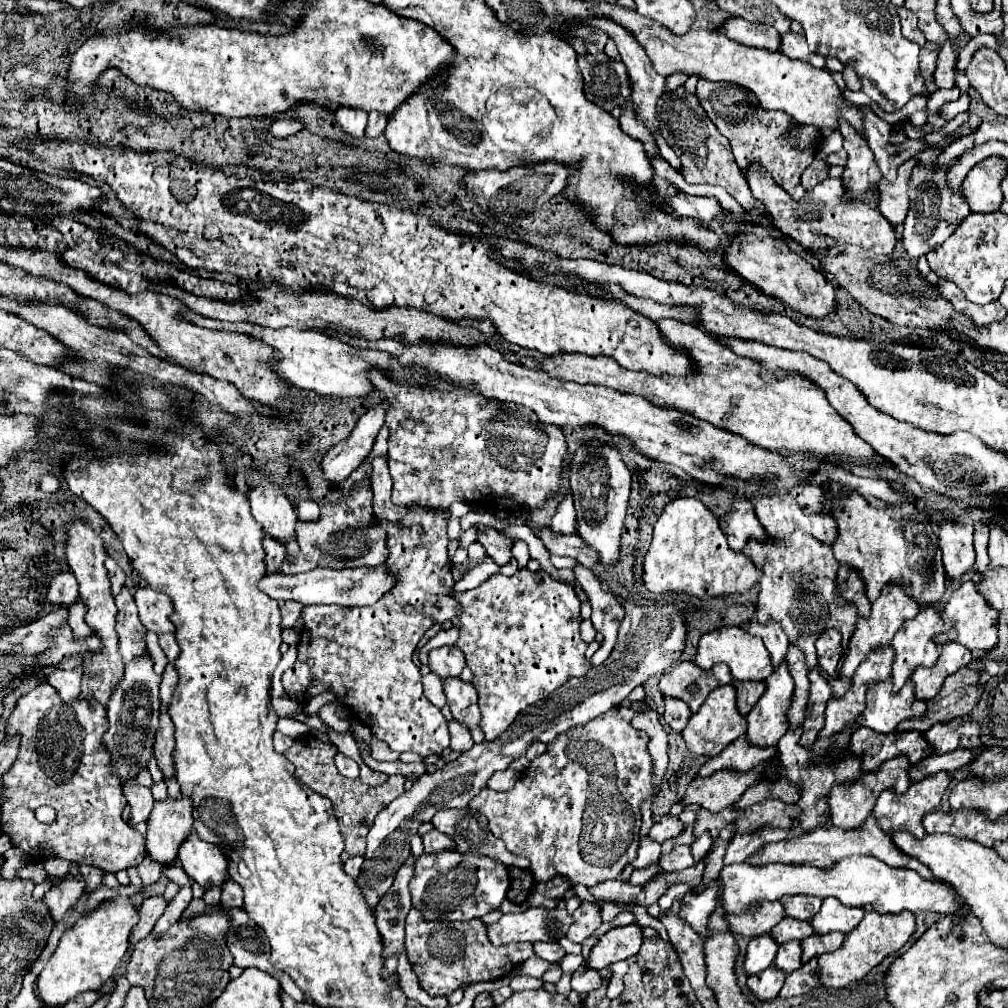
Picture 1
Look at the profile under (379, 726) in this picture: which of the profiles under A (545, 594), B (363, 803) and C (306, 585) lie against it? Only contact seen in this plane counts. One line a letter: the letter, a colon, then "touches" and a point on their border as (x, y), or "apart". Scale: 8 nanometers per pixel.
A: touches (459, 604)
B: apart
C: touches (362, 605)

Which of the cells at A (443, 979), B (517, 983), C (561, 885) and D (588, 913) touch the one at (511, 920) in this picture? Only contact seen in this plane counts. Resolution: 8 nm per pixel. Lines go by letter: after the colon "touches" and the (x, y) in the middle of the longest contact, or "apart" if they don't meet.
A: touches (503, 944)
B: apart
C: touches (543, 907)
D: touches (570, 924)

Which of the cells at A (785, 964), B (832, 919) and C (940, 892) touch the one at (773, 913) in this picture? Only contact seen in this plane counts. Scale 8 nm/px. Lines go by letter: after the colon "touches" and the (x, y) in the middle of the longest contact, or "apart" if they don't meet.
A: apart
B: apart
C: touches (756, 910)

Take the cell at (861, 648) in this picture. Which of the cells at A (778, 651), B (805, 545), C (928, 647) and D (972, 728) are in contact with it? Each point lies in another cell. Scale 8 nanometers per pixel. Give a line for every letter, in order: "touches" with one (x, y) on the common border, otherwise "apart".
A: apart
B: touches (852, 634)
C: touches (903, 623)
D: apart

